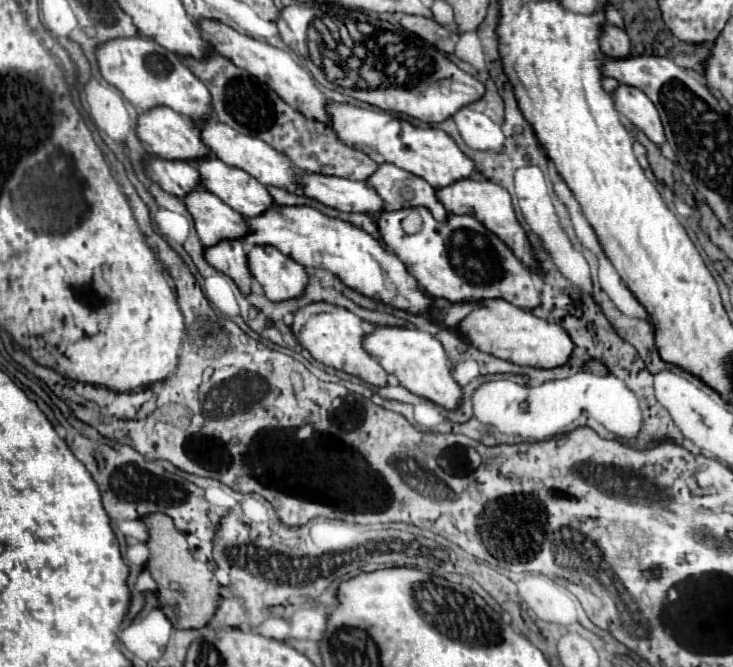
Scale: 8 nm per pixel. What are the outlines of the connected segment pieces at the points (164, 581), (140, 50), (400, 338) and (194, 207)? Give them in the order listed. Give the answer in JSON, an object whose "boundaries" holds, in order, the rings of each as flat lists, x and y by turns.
{"boundaries":[[[149,513,143,517,143,523,149,531,149,561,145,569,157,583,159,609,169,617,175,629,197,629,207,625,219,603,219,583,213,571,191,555,185,535,173,525,171,517,163,513]],[[135,35,135,37,117,37,103,41,97,51,97,63,103,79,117,87,123,97,139,111,147,111,155,105,167,105,173,111,191,117,191,119,209,119,211,111,211,95,207,95,207,87,191,75,191,71,181,63,179,55,167,51,157,41]],[[373,325,363,339,363,347,387,373,395,375,399,383,411,393,425,397,449,411,457,409,457,405,461,403,461,387,451,375,451,361,447,359,443,345,433,335,397,325]],[[193,189,181,201,193,217,193,227,205,247,215,245,219,239,241,239,251,233,237,211,205,189]]]}

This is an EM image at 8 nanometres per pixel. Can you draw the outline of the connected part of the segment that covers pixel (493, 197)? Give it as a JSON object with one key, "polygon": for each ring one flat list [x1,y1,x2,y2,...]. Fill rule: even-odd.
{"polygon":[[459,179,453,185,435,189,437,199,443,203,443,207,449,213,455,215,471,215,475,219,479,219,489,231,493,231,495,235,499,235,499,239,503,239,507,243,507,247,511,247,511,251,527,265,531,267,531,263,535,263,533,253,531,253,531,245,529,239,523,231,523,227,519,225,515,213,513,213,513,205,511,205,511,197,507,193,507,189,499,187,497,183,491,183,487,179]]}

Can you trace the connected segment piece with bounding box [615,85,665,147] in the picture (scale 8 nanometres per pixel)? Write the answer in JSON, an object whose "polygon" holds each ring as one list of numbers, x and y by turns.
{"polygon":[[621,85,615,91,615,105,617,111,631,119,635,127,643,131,655,145,661,147,665,143,665,131,659,119,659,111,641,89]]}

